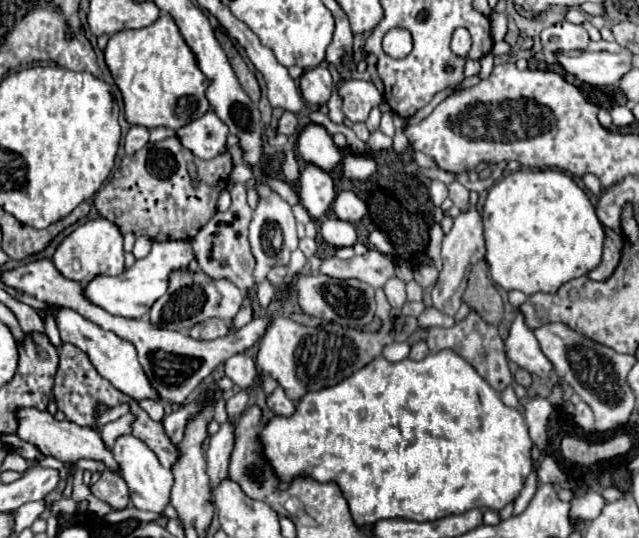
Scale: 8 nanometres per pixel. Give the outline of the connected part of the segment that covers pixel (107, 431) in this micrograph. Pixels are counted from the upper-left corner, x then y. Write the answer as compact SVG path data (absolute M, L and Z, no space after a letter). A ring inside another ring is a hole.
M125 414L125 416L121 416L119 420L105 424L105 426L101 428L101 438L105 440L105 444L107 444L107 448L109 448L109 446L115 444L115 440L117 440L119 436L127 434L129 430L131 430L131 416Z

